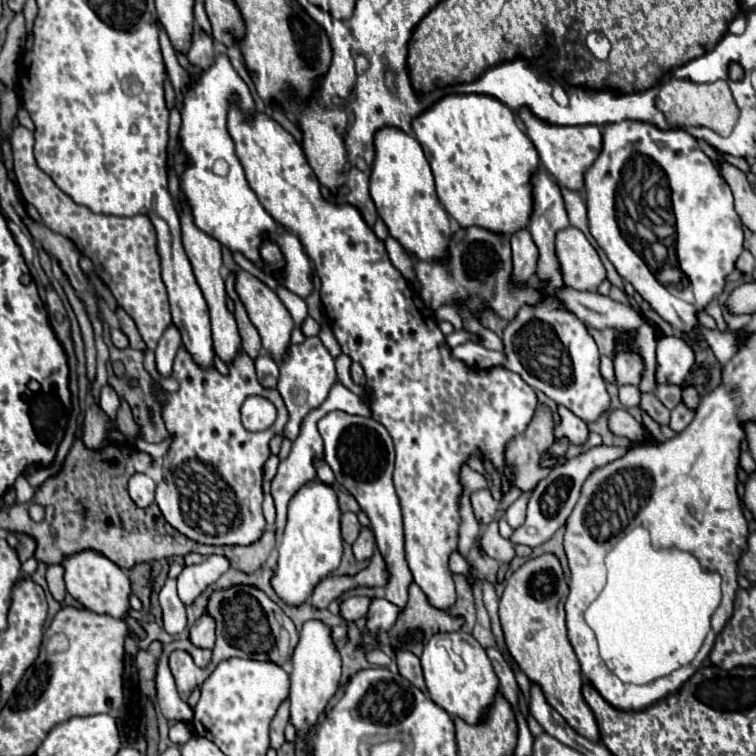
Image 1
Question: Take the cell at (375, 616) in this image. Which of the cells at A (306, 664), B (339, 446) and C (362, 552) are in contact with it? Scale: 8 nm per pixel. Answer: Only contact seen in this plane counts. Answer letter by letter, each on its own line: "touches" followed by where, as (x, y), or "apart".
A: apart
B: touches (392, 602)
C: apart

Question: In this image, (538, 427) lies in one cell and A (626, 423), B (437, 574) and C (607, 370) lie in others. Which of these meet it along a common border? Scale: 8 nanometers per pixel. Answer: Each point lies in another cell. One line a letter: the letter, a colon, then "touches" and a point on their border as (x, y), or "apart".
A: apart
B: touches (522, 432)
C: apart

